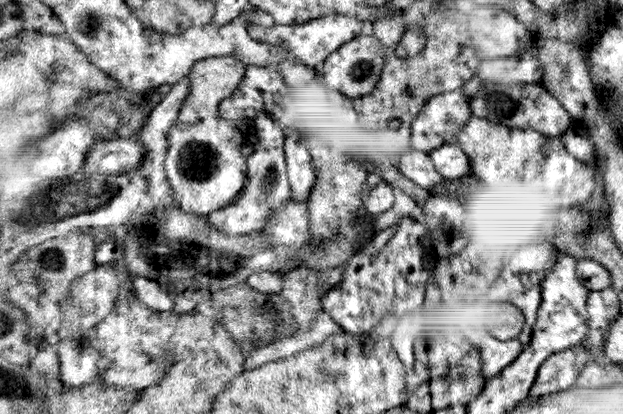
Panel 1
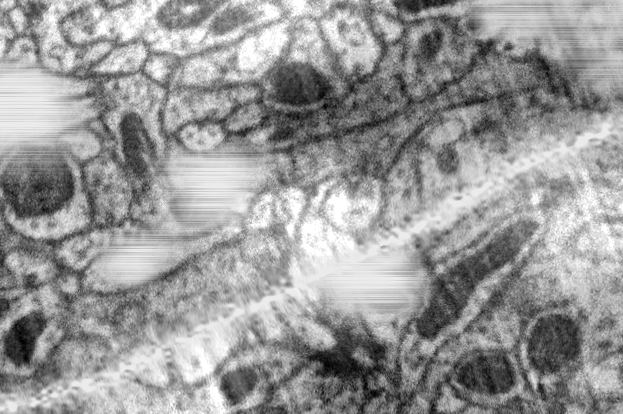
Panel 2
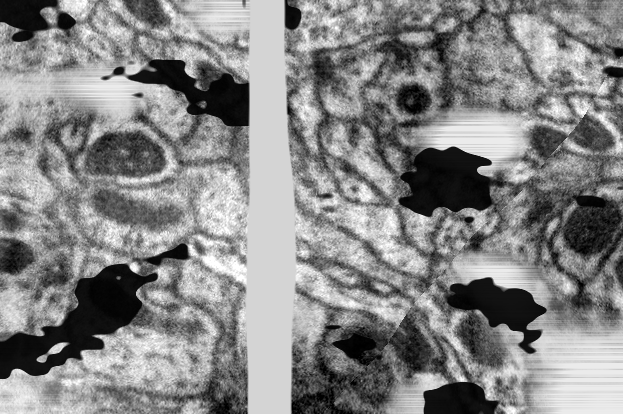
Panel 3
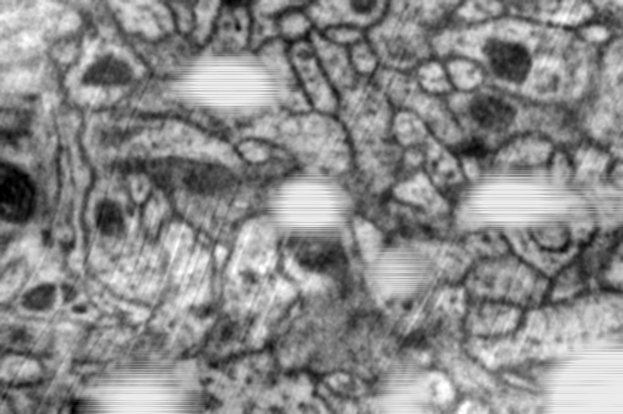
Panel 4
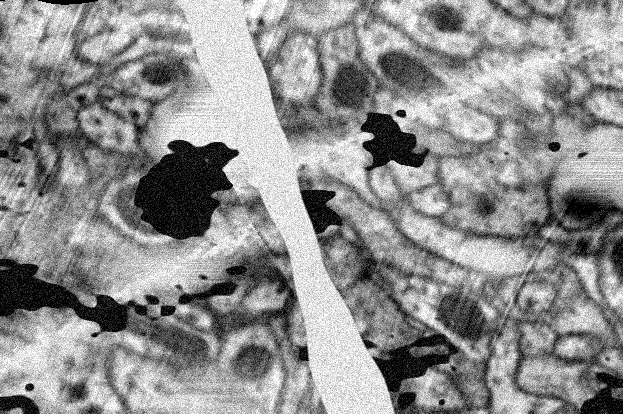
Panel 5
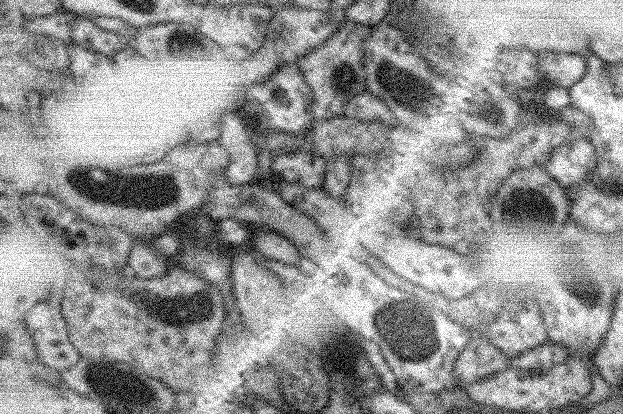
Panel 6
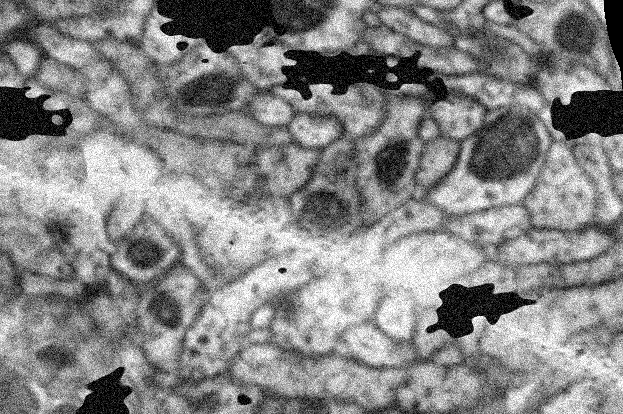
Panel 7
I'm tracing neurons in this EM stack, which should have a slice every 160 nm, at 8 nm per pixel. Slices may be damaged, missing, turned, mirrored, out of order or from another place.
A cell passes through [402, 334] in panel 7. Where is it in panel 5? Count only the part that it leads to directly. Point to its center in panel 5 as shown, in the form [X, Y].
[508, 402]

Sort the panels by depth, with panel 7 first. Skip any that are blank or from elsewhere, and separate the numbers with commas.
7, 2, 5, 6, 3, 4, 1

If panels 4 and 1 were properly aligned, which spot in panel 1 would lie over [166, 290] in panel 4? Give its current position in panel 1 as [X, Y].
[110, 346]

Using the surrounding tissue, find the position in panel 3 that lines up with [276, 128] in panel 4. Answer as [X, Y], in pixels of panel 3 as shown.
[327, 221]

